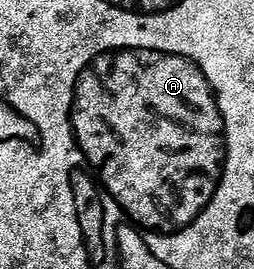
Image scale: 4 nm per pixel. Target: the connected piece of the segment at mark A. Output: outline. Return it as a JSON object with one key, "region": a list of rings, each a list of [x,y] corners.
{"region":[[[112,46],[107,50],[94,53],[88,61],[84,62],[84,66],[76,74],[75,81],[70,83],[67,106],[66,130],[72,135],[72,144],[75,145],[75,153],[78,154],[79,171],[94,188],[96,194],[103,196],[105,203],[113,207],[125,225],[127,225],[127,209],[129,209],[135,219],[139,219],[145,225],[153,225],[155,231],[161,231],[168,237],[171,231],[179,233],[186,225],[191,225],[205,211],[223,177],[223,164],[227,161],[227,132],[225,119],[221,115],[219,104],[215,102],[215,92],[197,67],[197,63],[185,59],[185,55],[177,53],[173,47]]]}

